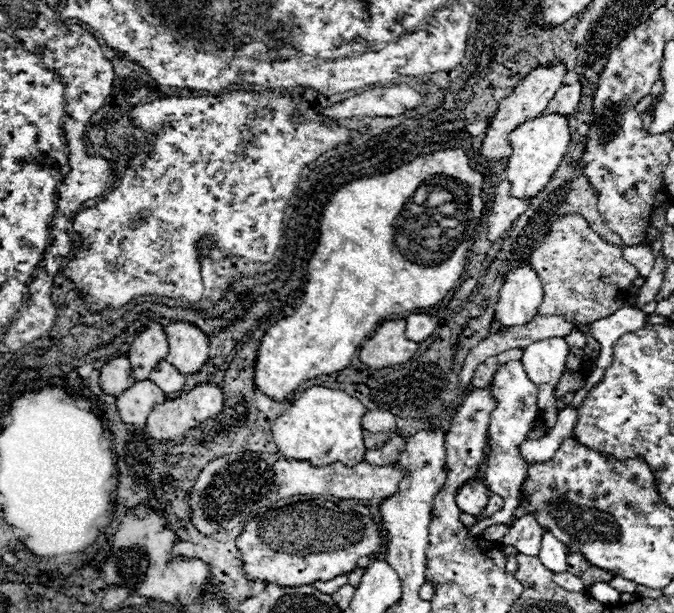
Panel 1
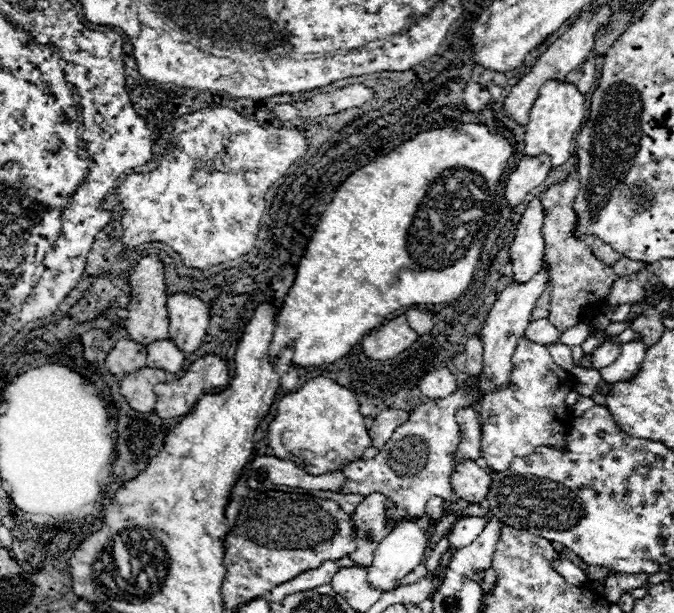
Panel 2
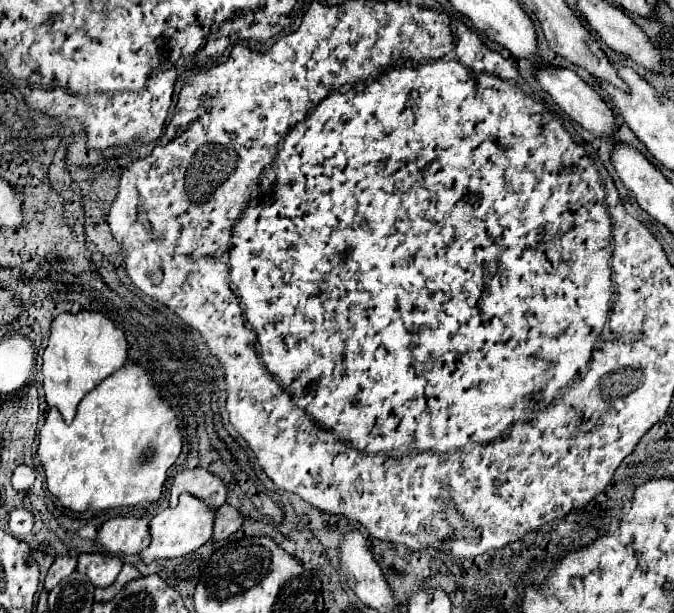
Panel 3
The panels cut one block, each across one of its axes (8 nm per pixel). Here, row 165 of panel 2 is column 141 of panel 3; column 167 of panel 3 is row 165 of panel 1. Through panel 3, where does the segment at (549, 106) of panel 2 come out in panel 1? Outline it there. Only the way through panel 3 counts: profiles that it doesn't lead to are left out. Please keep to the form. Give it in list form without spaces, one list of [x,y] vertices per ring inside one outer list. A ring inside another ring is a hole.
[[[562,114],[532,118],[520,124],[520,128],[516,128],[510,134],[510,142],[512,142],[512,154],[506,168],[506,178],[512,182],[512,196],[532,198],[540,190],[544,190],[544,186],[548,184],[548,180],[552,178],[552,174],[556,172],[556,168],[560,166],[566,154],[566,148],[570,142],[568,118]]]

